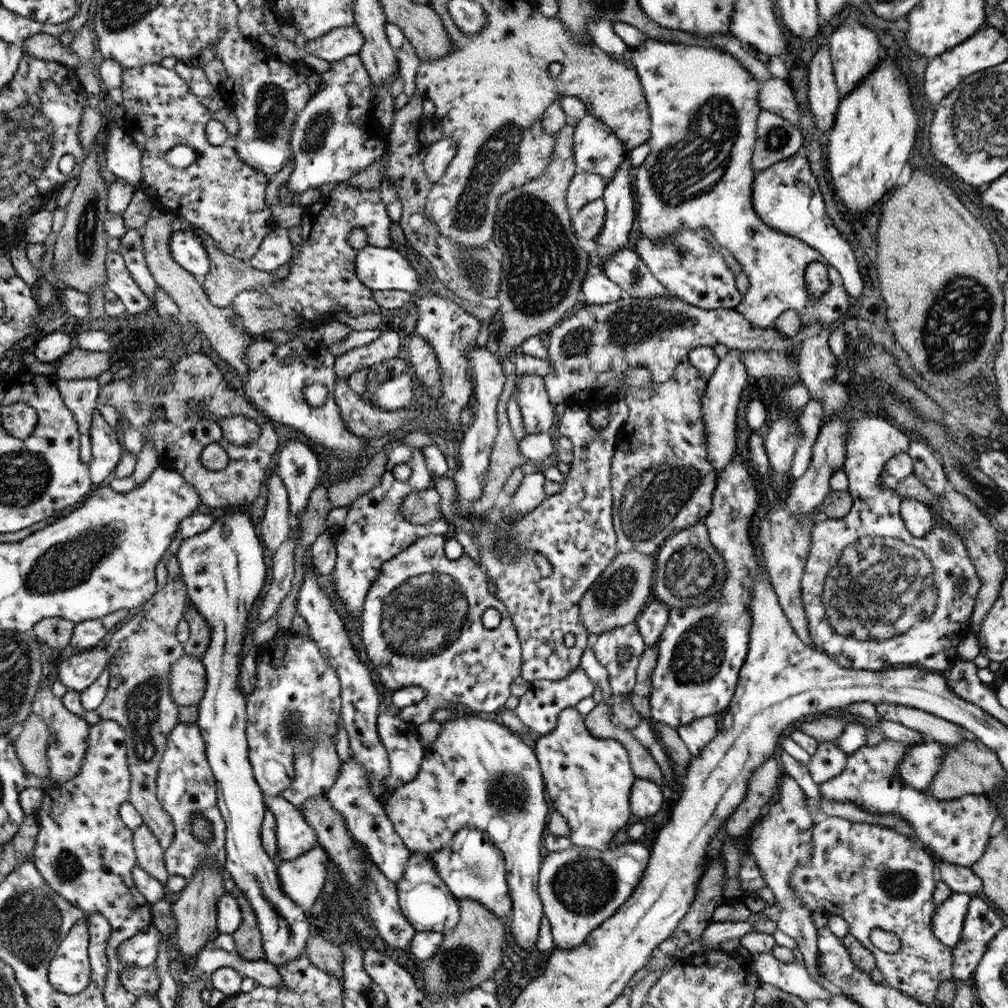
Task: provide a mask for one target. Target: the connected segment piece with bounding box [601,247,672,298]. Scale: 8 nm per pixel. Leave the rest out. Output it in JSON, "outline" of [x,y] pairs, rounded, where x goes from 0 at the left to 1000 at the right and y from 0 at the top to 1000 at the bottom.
{"outline":[[[615,246],[598,264],[596,275],[610,280],[627,296],[664,294],[664,288],[646,271],[630,248]]]}

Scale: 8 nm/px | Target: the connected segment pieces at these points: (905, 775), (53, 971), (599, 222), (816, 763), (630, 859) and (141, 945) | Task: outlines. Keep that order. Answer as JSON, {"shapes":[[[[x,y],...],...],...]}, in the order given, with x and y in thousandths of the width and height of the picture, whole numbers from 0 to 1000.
{"shapes":[[[[925,734],[900,741],[898,750],[891,759],[890,769],[906,783],[917,785],[932,766],[938,746],[938,739]]],[[[81,913],[68,924],[50,953],[47,968],[50,977],[58,984],[79,986],[89,975],[89,947],[88,925],[85,915]]],[[[597,195],[577,204],[566,215],[571,234],[578,238],[592,237],[600,219],[600,212],[601,205]]],[[[828,735],[813,737],[811,745],[801,758],[806,774],[813,779],[831,770],[840,759],[840,748]]],[[[622,835],[601,843],[580,842],[567,837],[562,843],[545,845],[540,850],[535,863],[533,882],[539,907],[547,919],[547,927],[553,941],[571,941],[597,915],[607,910],[619,898],[636,874],[645,846],[646,844],[635,835]]],[[[151,917],[117,940],[120,962],[125,962],[127,956],[131,956],[135,960],[153,957],[157,949],[157,939],[159,939],[159,925],[155,918]]]]}

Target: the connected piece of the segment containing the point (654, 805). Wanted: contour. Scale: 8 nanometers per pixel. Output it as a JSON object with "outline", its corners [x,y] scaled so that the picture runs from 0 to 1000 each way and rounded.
{"outline":[[[632,772],[625,787],[625,800],[628,808],[639,812],[654,806],[659,783],[652,776]]]}

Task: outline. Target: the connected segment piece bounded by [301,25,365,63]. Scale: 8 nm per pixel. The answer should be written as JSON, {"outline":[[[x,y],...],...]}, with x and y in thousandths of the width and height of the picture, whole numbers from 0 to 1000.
{"outline":[[[352,25],[329,30],[322,37],[306,41],[299,53],[310,54],[313,58],[319,58],[327,63],[338,61],[341,57],[356,54],[359,45],[362,44],[359,32]]]}

